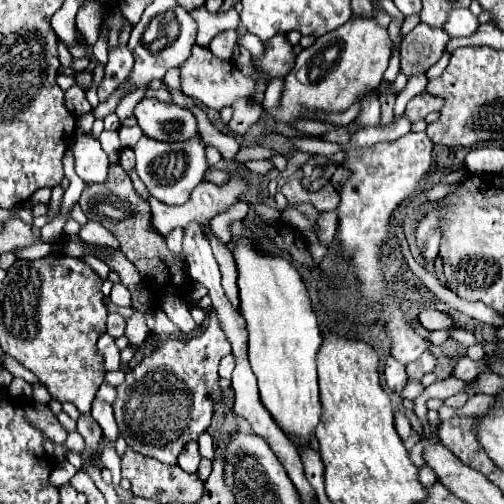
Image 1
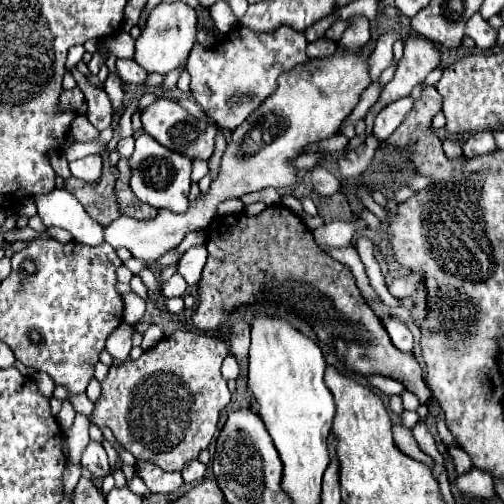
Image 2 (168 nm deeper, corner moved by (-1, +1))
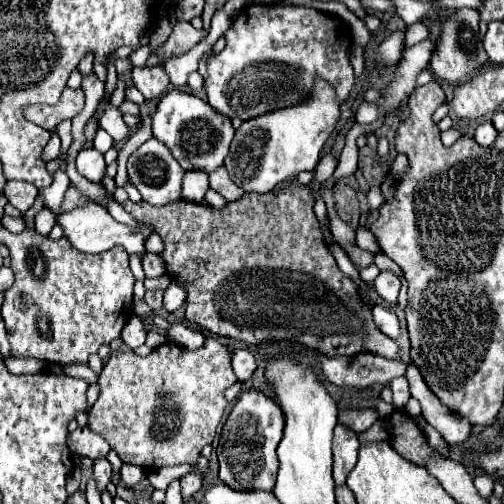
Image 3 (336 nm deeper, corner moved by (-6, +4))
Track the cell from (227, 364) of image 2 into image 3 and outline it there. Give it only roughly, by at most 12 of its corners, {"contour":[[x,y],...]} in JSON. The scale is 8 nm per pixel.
{"contour":[[248,350],[232,352],[232,368],[240,382],[256,370],[256,360]]}

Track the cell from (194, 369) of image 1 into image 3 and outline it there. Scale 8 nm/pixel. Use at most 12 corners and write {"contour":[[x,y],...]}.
{"contour":[[214,336],[110,354],[88,426],[122,462],[196,464],[236,376]]}

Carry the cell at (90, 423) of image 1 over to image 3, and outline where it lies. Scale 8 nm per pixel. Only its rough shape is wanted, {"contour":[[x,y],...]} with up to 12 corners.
{"contour":[[106,458],[94,460],[94,476],[100,492],[112,478],[112,464]]}

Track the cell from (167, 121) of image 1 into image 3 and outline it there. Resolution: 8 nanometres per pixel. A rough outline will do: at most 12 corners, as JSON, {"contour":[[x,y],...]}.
{"contour":[[178,90],[162,96],[154,136],[184,170],[222,166],[230,118]]}

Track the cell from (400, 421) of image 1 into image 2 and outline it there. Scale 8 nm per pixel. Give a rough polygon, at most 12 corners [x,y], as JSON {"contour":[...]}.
{"contour":[[393,425],[401,453],[433,469],[433,459],[419,449],[411,429]]}

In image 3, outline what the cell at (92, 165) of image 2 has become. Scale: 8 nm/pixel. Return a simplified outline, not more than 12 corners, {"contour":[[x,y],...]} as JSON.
{"contour":[[94,148],[80,150],[76,170],[90,182],[102,182],[104,156]]}

